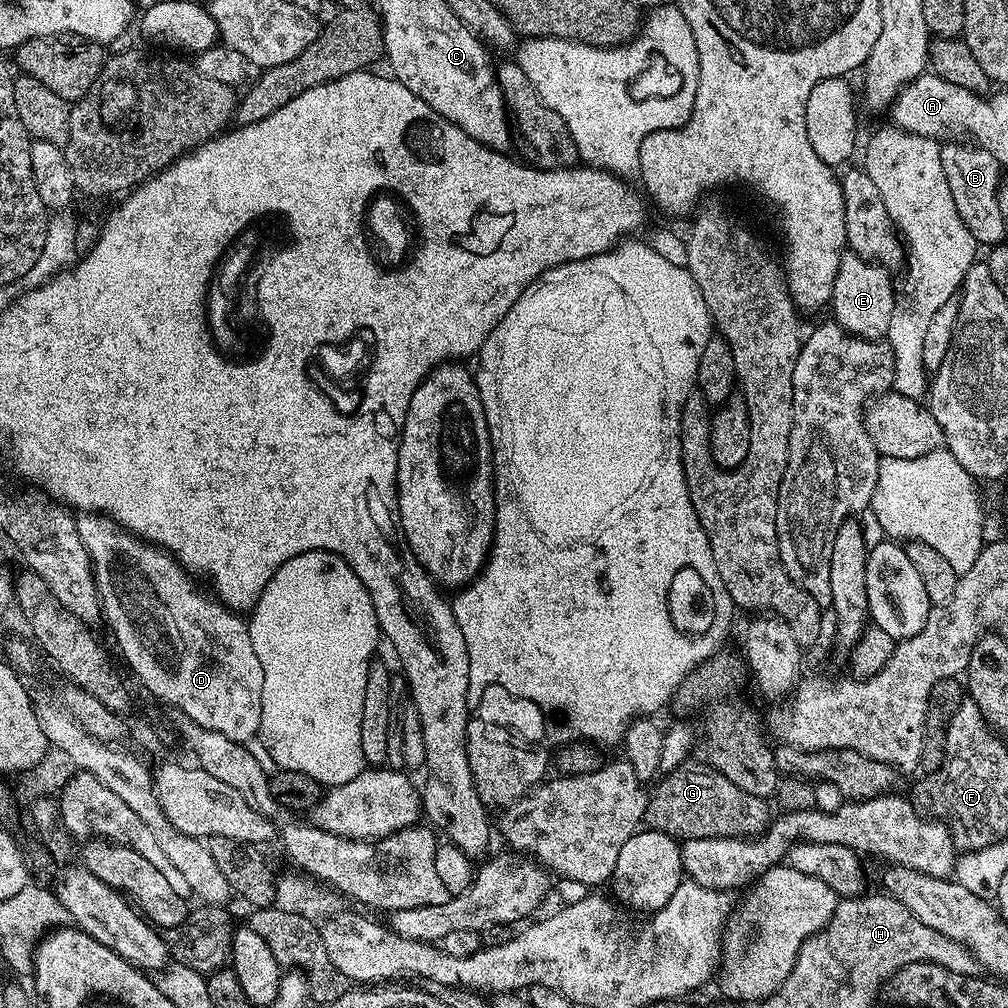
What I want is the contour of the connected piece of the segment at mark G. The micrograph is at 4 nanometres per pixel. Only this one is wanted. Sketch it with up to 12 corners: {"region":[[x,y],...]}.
{"region":[[703,762],[651,789],[651,831],[751,838],[774,812]]}

